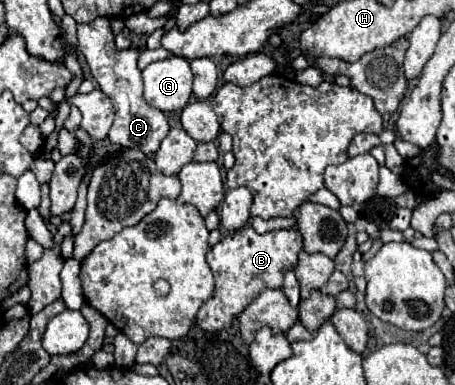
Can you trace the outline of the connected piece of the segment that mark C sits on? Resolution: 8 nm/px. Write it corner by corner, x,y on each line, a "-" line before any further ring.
97,16
89,24
79,24
77,38
79,38
77,48
87,58
93,78
97,80
101,92
111,98
111,104
117,112
115,122
109,130
109,140
123,148
137,148
145,154
157,152
161,140
169,132
169,122
161,110
149,106
143,100
143,80
141,80
141,70
137,68
141,48
119,50
115,46
115,34
111,30
110,19
103,16

